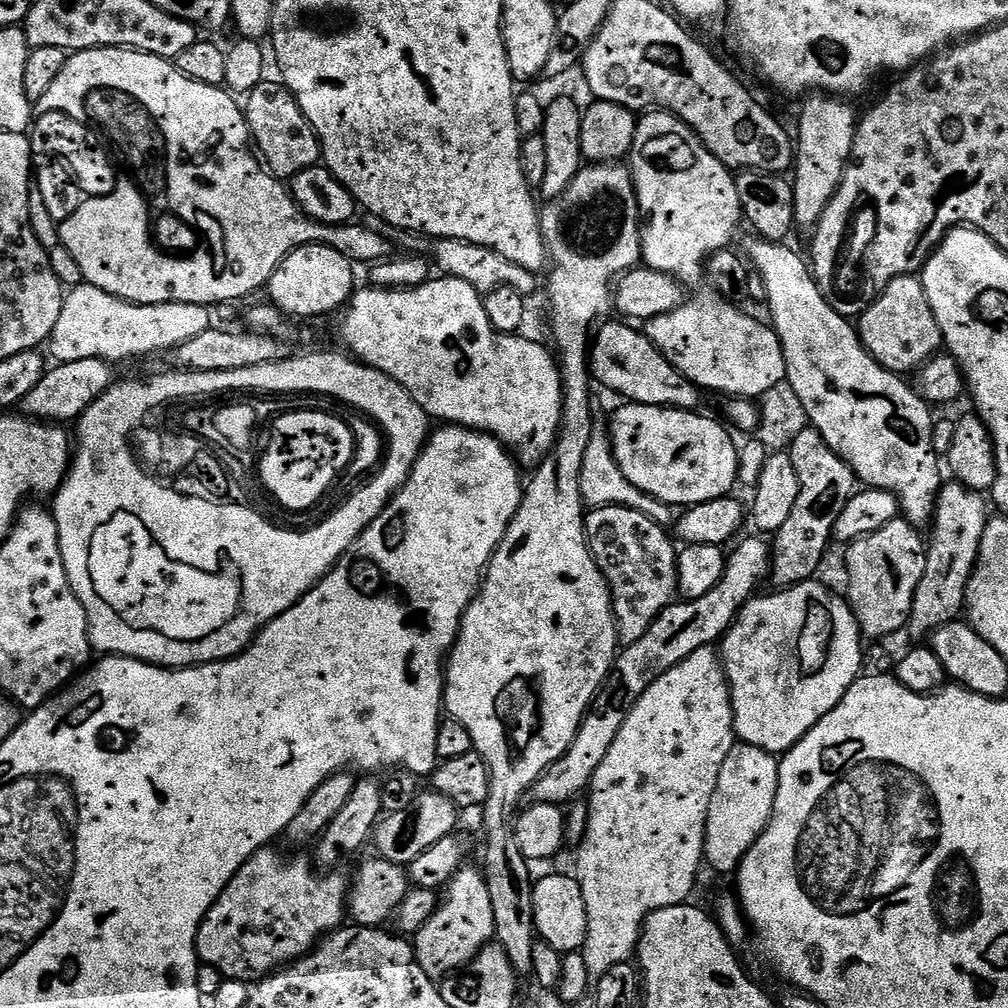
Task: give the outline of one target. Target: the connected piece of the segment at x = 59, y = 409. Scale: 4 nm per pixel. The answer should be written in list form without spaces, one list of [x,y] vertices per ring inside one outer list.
[[[82,358],[81,360],[65,359],[63,363],[57,368],[49,367],[45,371],[42,382],[38,382],[38,386],[34,386],[30,394],[26,394],[22,405],[23,415],[33,420],[42,420],[61,426],[67,425],[69,423],[67,420],[79,421],[85,410],[114,383],[113,365],[109,361]]]

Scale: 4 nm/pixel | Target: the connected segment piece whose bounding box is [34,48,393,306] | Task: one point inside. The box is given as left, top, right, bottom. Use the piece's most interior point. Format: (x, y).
(180, 154)

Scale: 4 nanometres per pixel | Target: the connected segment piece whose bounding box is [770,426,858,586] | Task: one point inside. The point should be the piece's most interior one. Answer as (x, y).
(827, 482)

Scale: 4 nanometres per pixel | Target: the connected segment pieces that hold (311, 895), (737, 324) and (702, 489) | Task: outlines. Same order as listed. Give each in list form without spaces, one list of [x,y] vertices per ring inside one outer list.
[[[269,846],[259,848],[255,854],[248,859],[238,870],[238,874],[234,874],[234,878],[222,890],[222,894],[214,902],[214,906],[204,916],[203,922],[200,923],[200,929],[196,935],[196,954],[200,964],[209,964],[217,968],[225,978],[230,980],[247,980],[249,982],[259,982],[266,976],[273,975],[281,966],[287,965],[289,962],[295,962],[302,956],[307,956],[309,952],[315,949],[321,939],[328,935],[329,932],[335,932],[345,923],[346,905],[348,903],[348,893],[350,891],[350,880],[344,874],[321,874],[314,867],[311,859],[303,860],[303,855],[296,854],[291,860],[288,856],[283,856],[280,852],[275,852],[275,847]]]
[[[707,290],[685,301],[678,310],[647,321],[646,335],[652,345],[687,376],[697,388],[712,392],[725,392],[728,398],[764,398],[772,387],[786,380],[784,374],[784,348],[776,336],[776,329],[747,316],[731,300],[725,300],[719,292]]]
[[[631,402],[623,405],[625,408],[620,408],[616,412],[616,417],[610,420],[610,435],[612,437],[612,453],[616,456],[618,466],[628,478],[630,482],[634,482],[634,486],[638,486],[638,490],[642,490],[646,494],[650,494],[654,498],[658,498],[664,504],[673,506],[691,506],[693,504],[701,504],[702,502],[710,502],[717,500],[723,496],[729,495],[733,490],[732,487],[737,487],[738,477],[740,475],[741,457],[738,455],[738,444],[732,441],[733,433],[729,431],[723,423],[719,424],[716,420],[711,420],[708,416],[699,416],[701,413],[696,410],[685,410],[683,408],[659,408],[658,406],[650,406],[649,404],[633,404]]]

